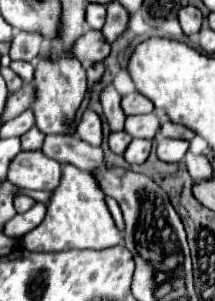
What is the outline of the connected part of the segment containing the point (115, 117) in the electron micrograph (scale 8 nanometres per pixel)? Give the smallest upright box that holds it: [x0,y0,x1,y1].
[101,85,125,131]

